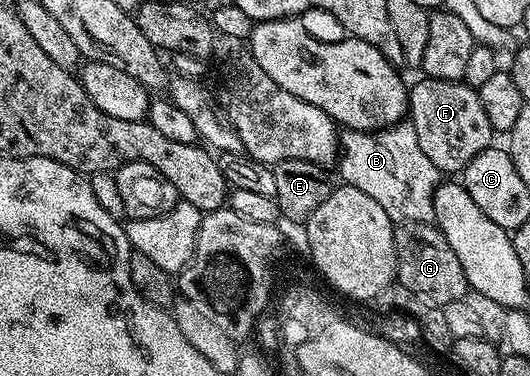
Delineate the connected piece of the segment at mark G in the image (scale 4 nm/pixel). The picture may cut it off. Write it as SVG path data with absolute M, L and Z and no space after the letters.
M400 223L395 229L395 273L398 286L432 305L457 301L469 288L465 269L457 261L457 253L449 249L443 232L430 223Z

